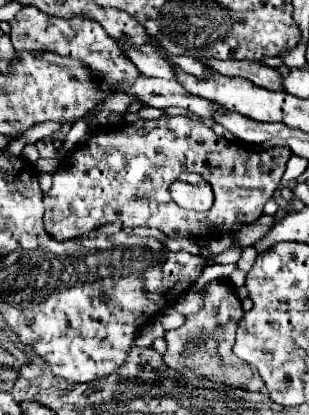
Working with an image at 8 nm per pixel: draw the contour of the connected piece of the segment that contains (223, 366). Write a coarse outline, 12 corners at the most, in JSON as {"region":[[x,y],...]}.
{"region":[[234,285],[164,335],[164,363],[188,379],[264,391],[232,351],[244,315]]}

